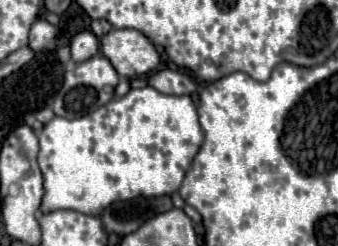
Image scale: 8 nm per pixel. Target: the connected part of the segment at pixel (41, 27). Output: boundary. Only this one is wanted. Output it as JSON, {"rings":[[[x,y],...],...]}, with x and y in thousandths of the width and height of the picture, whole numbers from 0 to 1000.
{"rings":[[[107,81],[95,122],[89,122],[89,179],[83,187],[101,211],[124,211],[124,203],[136,203],[166,163],[166,138],[172,138],[166,106],[154,106],[136,81]]]}

